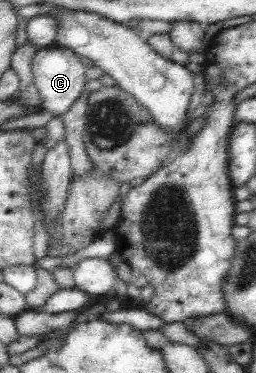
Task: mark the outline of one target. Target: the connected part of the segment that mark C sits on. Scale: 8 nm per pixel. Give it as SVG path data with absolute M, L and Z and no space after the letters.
M56 46L39 48L33 59L32 75L39 94L42 107L56 116L67 111L73 101L83 93L87 82L87 67L81 62L81 58L73 51Z

